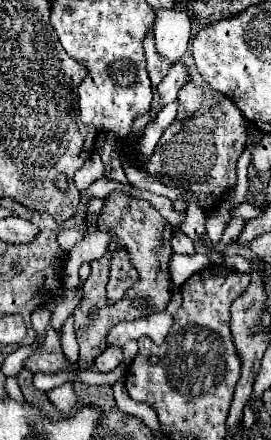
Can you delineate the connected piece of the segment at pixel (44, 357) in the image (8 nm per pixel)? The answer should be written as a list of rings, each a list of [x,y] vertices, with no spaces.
[[[48,324],[46,326],[46,342],[40,350],[36,350],[32,356],[26,358],[24,368],[30,370],[32,374],[36,372],[60,372],[60,370],[70,370],[70,364],[62,352],[58,336],[54,336],[54,328]]]

